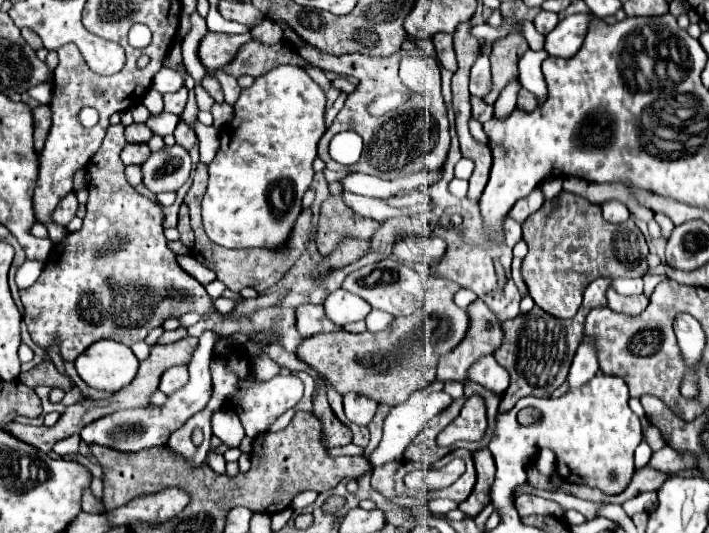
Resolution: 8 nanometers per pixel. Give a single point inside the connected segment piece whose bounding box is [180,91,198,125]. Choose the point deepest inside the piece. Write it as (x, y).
(191, 111)

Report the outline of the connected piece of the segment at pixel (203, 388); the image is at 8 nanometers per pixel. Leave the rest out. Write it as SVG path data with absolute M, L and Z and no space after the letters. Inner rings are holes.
M204 331L198 337L198 347L194 349L194 355L188 363L188 373L190 379L186 383L186 387L174 391L172 395L168 395L168 401L162 407L136 407L136 409L124 409L124 411L116 411L112 415L106 415L94 423L90 423L88 427L82 429L80 437L86 445L102 445L102 447L110 447L122 453L138 453L150 447L162 447L166 445L168 437L182 427L194 413L202 411L202 407L206 407L206 403L210 401L212 395L212 379L210 379L210 359L212 359L212 351L214 345L218 343L218 333L214 331Z

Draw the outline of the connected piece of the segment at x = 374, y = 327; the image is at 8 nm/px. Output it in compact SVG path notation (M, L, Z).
M372 309L370 315L366 317L366 327L370 331L380 331L380 329L386 329L390 323L392 323L392 315L390 313L384 313L384 311L378 311L378 309Z

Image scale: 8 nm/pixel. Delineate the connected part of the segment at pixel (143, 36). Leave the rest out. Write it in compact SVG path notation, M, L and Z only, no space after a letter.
M135 23L128 33L129 44L134 48L145 48L151 43L152 33L144 24Z

